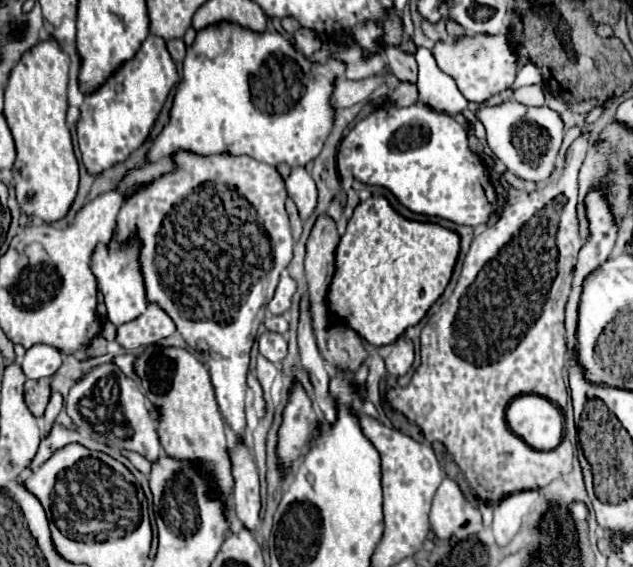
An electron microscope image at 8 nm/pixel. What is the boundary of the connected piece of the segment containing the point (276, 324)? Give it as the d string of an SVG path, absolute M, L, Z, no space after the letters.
M271 316L265 320L265 328L271 330L271 332L279 332L279 334L285 334L289 330L289 322L283 318L283 316Z

